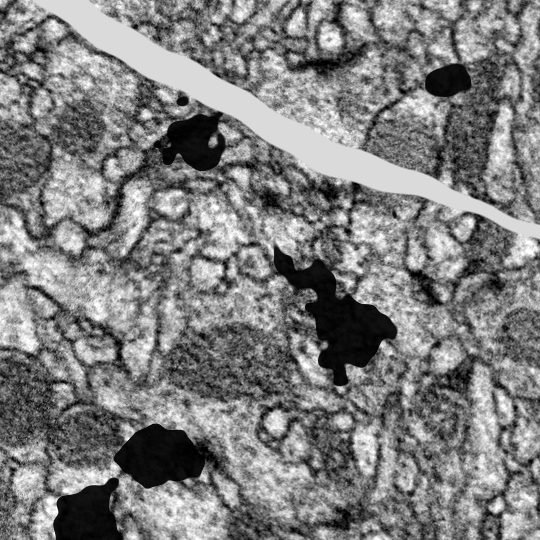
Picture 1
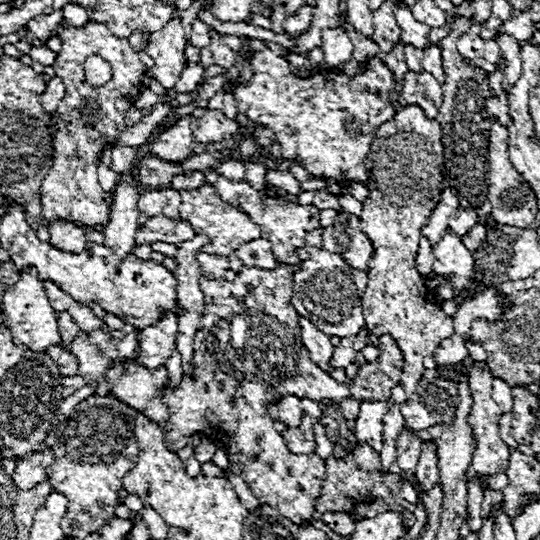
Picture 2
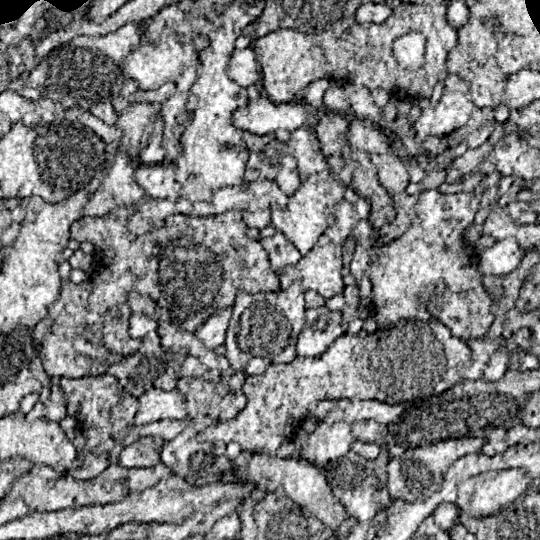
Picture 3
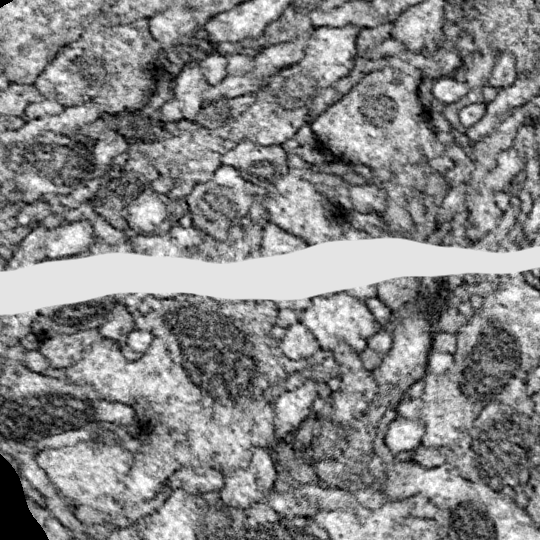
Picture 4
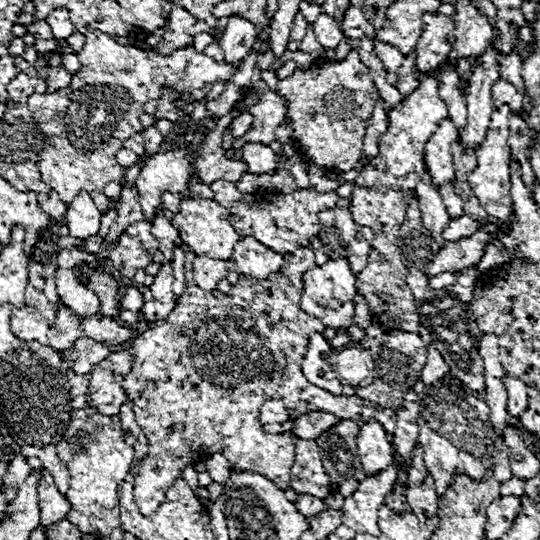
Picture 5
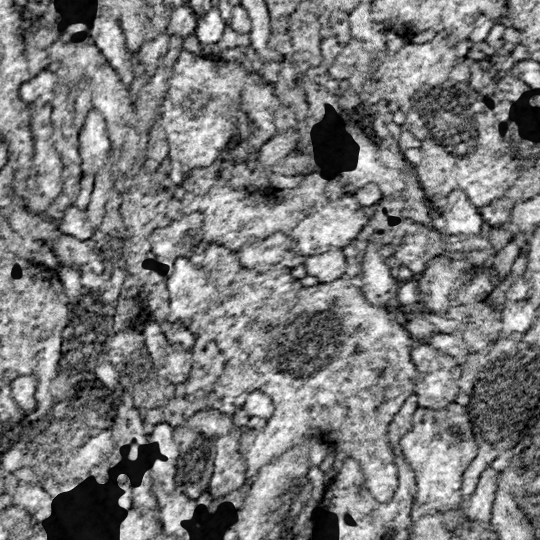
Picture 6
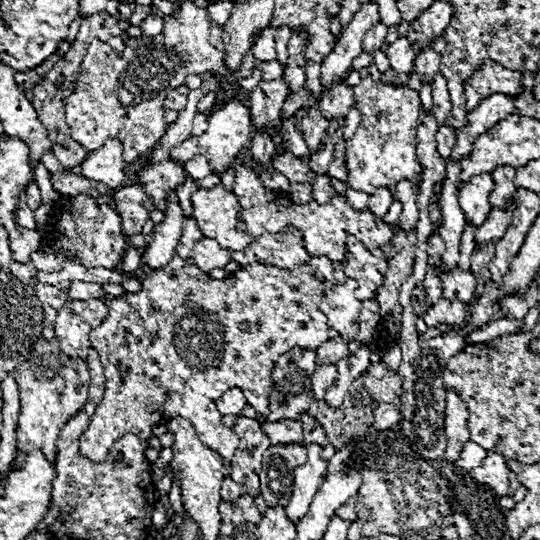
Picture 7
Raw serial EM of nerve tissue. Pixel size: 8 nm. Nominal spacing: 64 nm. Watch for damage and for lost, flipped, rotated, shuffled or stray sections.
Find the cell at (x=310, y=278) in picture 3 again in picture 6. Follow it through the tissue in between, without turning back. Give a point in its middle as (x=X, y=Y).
(x=235, y=218)

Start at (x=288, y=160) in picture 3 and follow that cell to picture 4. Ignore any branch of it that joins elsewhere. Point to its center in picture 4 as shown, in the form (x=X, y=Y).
(x=356, y=387)

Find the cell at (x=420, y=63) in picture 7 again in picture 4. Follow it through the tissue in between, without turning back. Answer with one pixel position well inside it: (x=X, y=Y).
(x=451, y=56)

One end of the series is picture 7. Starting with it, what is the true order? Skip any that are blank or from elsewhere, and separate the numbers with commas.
7, 6, 5, 4, 1, 2, 3

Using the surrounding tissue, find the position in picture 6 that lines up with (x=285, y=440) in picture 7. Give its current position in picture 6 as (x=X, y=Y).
(x=197, y=430)

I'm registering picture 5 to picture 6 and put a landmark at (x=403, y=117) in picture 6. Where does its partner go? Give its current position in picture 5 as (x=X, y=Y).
(x=140, y=120)

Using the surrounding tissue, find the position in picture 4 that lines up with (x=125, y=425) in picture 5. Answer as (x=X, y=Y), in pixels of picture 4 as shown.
(x=204, y=489)

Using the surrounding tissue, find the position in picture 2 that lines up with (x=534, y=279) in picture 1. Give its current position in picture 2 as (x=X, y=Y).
(x=538, y=288)

